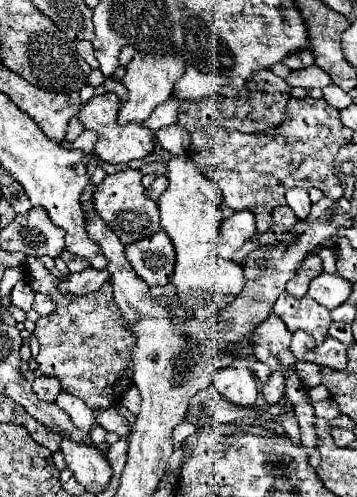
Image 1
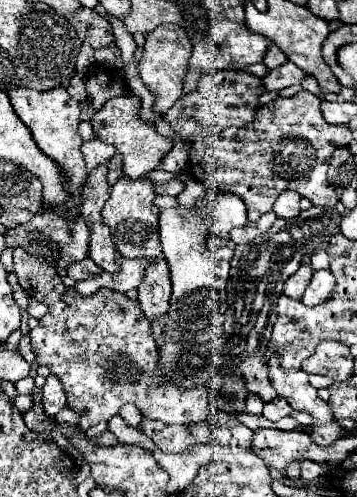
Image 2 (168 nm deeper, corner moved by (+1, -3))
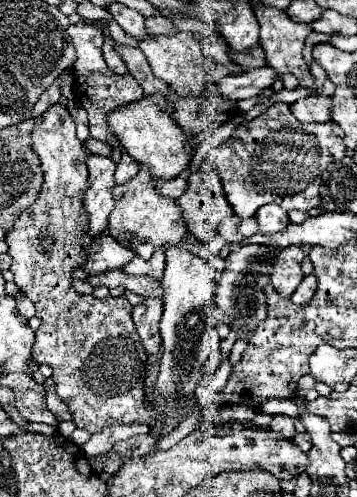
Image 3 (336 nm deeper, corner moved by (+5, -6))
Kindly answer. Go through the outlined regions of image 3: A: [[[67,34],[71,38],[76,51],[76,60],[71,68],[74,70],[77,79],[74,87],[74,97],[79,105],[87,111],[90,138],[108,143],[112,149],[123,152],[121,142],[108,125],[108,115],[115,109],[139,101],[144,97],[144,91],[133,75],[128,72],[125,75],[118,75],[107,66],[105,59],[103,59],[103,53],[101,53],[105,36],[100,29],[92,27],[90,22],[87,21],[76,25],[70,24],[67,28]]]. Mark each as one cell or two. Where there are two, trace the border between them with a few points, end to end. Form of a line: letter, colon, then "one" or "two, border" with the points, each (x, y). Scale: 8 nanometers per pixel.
A: one

